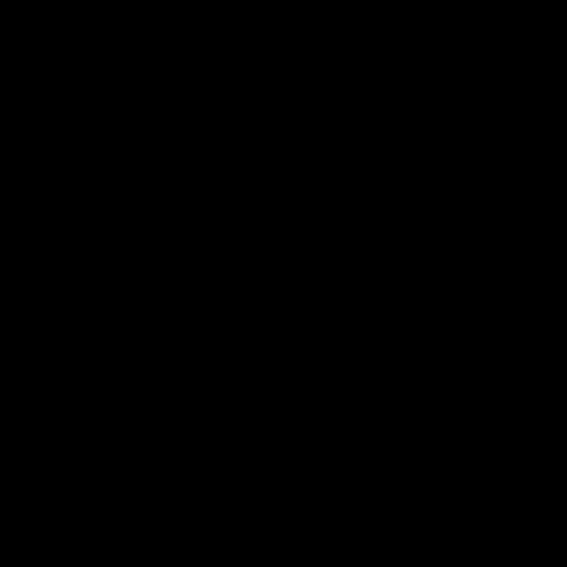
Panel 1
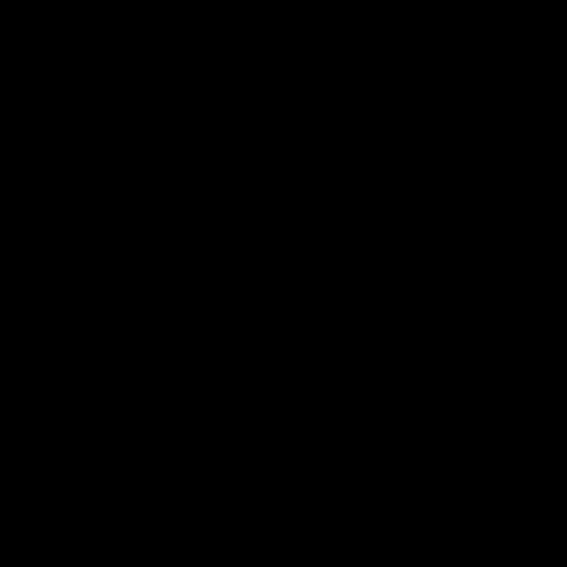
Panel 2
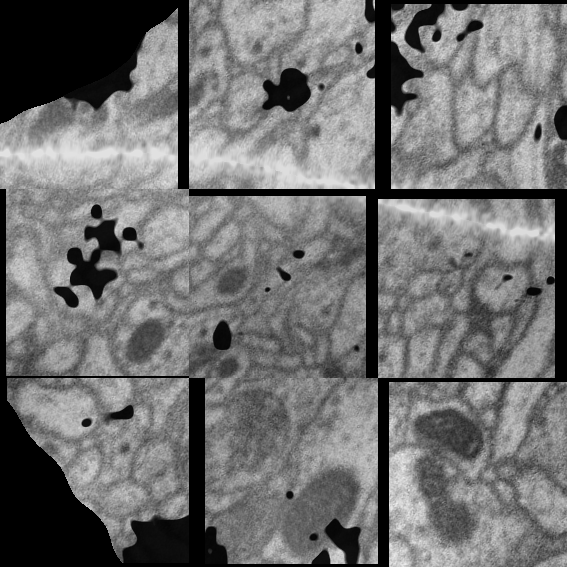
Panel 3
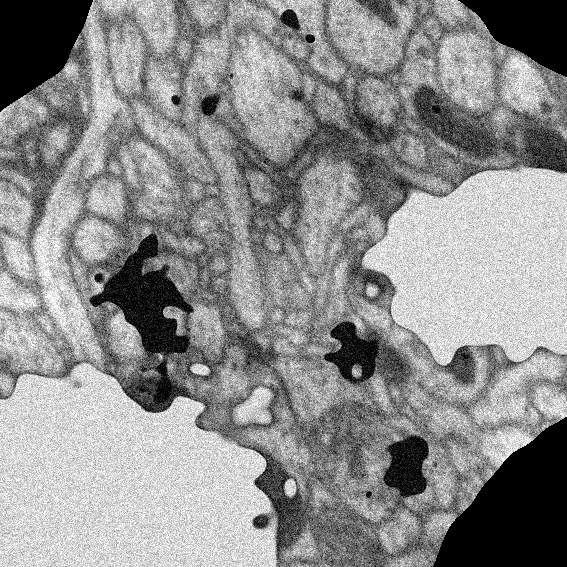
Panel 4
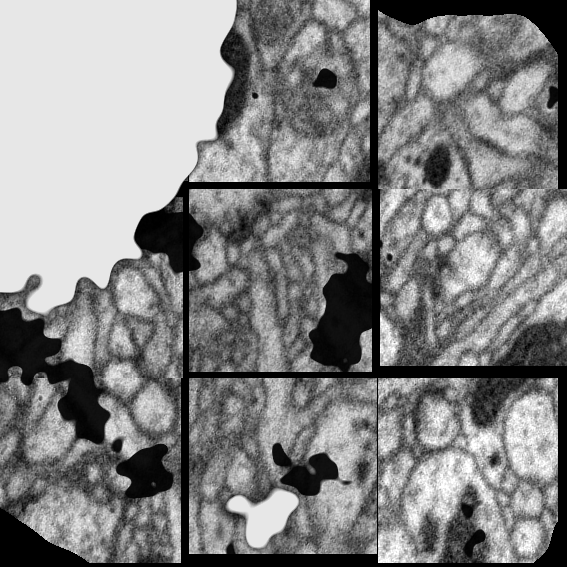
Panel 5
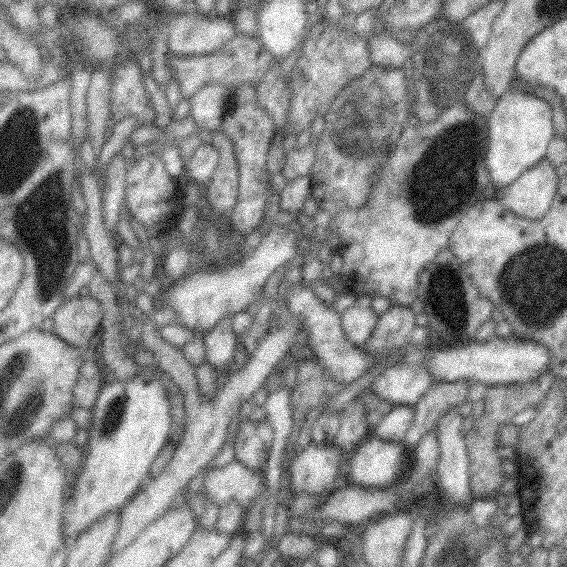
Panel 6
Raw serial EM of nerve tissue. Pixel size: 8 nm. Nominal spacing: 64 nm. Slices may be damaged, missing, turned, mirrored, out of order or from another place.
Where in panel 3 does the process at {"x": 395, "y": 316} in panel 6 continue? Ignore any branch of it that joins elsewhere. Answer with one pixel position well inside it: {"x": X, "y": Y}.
{"x": 423, "y": 345}

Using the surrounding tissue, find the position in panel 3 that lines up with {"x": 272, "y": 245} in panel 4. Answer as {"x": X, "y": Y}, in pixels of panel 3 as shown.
{"x": 334, "y": 262}

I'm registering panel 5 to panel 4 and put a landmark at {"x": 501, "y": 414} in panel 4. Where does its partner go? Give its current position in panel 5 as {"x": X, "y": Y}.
{"x": 463, "y": 99}

